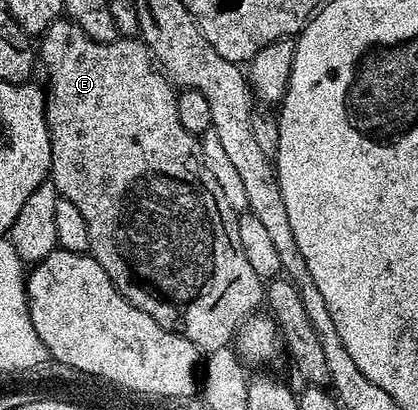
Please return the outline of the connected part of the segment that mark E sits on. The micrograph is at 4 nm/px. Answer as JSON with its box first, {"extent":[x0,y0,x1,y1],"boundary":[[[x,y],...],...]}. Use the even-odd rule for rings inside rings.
{"extent":[39,19,263,355],"boundary":[[[58,19],[52,21],[39,37],[39,61],[45,64],[45,73],[49,76],[49,85],[45,89],[45,118],[49,124],[51,139],[51,155],[53,167],[51,183],[58,194],[68,204],[79,207],[83,219],[87,222],[87,235],[91,235],[89,253],[103,271],[115,283],[115,287],[130,303],[139,307],[159,327],[172,333],[186,337],[202,354],[208,355],[226,348],[236,338],[237,328],[246,317],[252,317],[263,305],[263,279],[255,275],[251,263],[247,263],[247,255],[243,255],[243,247],[239,243],[238,214],[227,203],[223,190],[211,171],[207,171],[205,161],[201,157],[200,140],[183,123],[179,123],[179,107],[177,106],[178,90],[172,81],[155,64],[145,42],[140,39],[118,39],[111,43],[93,41],[74,21]]]}

